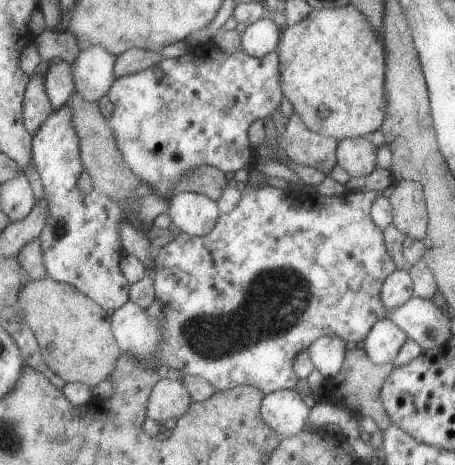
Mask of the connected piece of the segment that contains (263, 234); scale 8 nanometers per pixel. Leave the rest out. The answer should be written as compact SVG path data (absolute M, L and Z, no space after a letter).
M253 166L246 169L248 181L244 183L245 188L241 191L241 197L232 211L220 213L212 230L204 236L190 237L181 233L164 247L156 248L154 252L155 265L153 268L153 289L155 299L162 307L162 341L158 347L154 347L154 359L158 359L158 365L162 370L168 368L182 371L191 377L202 377L212 383L215 391L227 391L238 385L248 385L258 389L263 395L280 389L290 390L296 386L297 377L293 371L294 357L307 348L321 336L335 336L342 341L363 342L374 323L384 319L387 315L382 301L380 301L380 287L382 281L396 265L386 252L382 230L380 230L370 218L370 207L374 199L380 193L377 191L345 191L339 195L322 196L311 190L305 192L299 189L282 191L270 185L264 185L266 178Z

